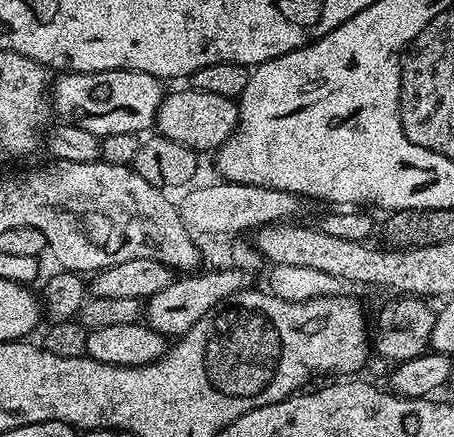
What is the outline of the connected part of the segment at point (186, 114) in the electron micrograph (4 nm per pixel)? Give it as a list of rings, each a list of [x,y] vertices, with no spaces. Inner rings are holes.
[[[191,87],[165,94],[156,114],[157,132],[172,141],[191,147],[198,153],[213,152],[232,135],[239,123],[239,104],[216,93],[202,93]]]

